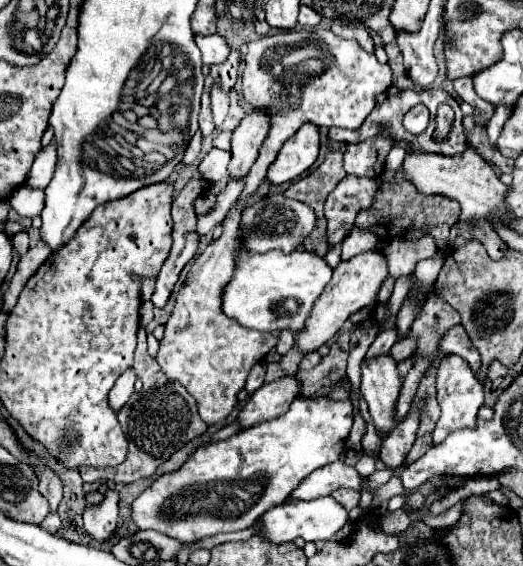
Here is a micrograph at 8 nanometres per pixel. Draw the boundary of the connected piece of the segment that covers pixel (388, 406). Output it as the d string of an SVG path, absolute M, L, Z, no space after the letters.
M385 354L361 364L361 394L369 404L371 418L379 434L393 430L395 400L399 396L401 378L397 374L397 362Z

